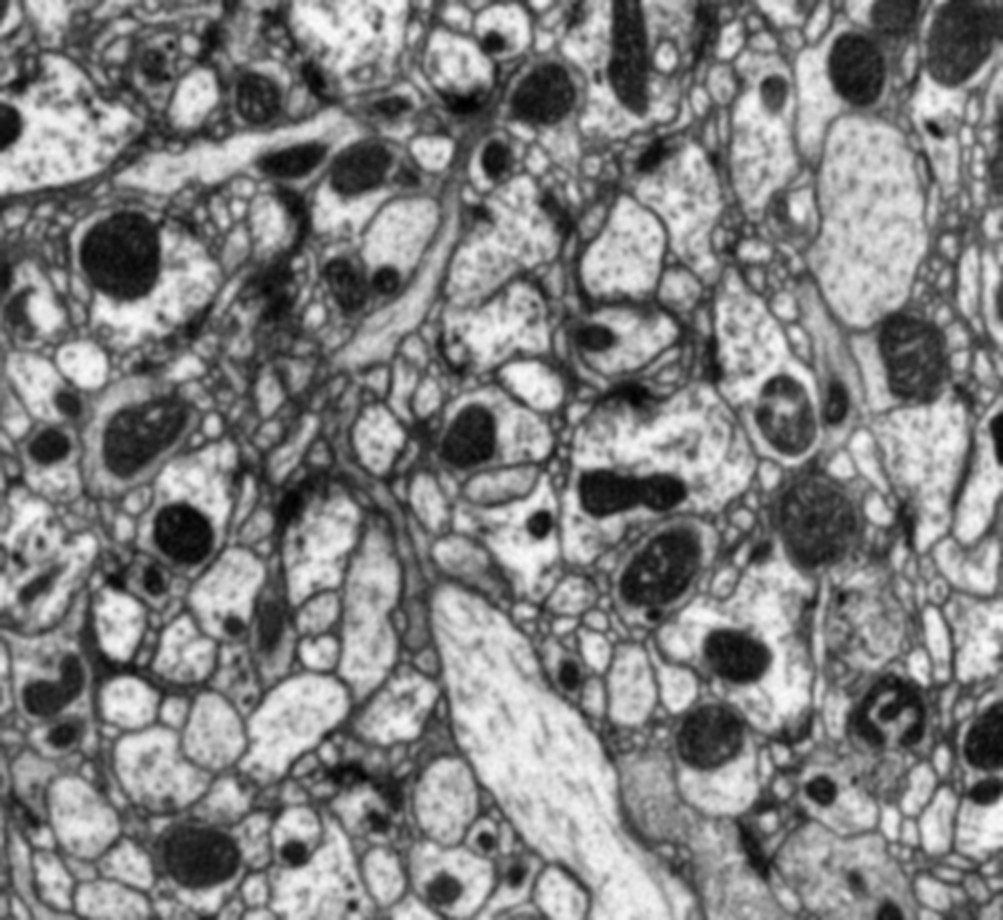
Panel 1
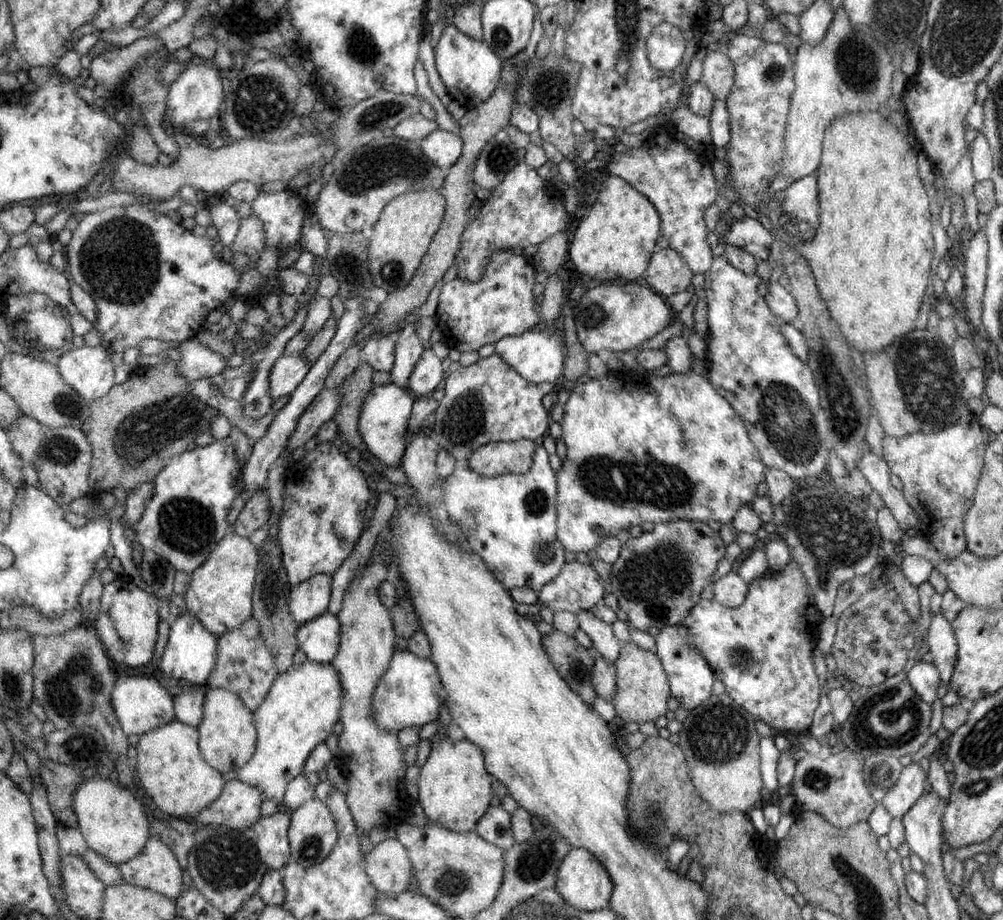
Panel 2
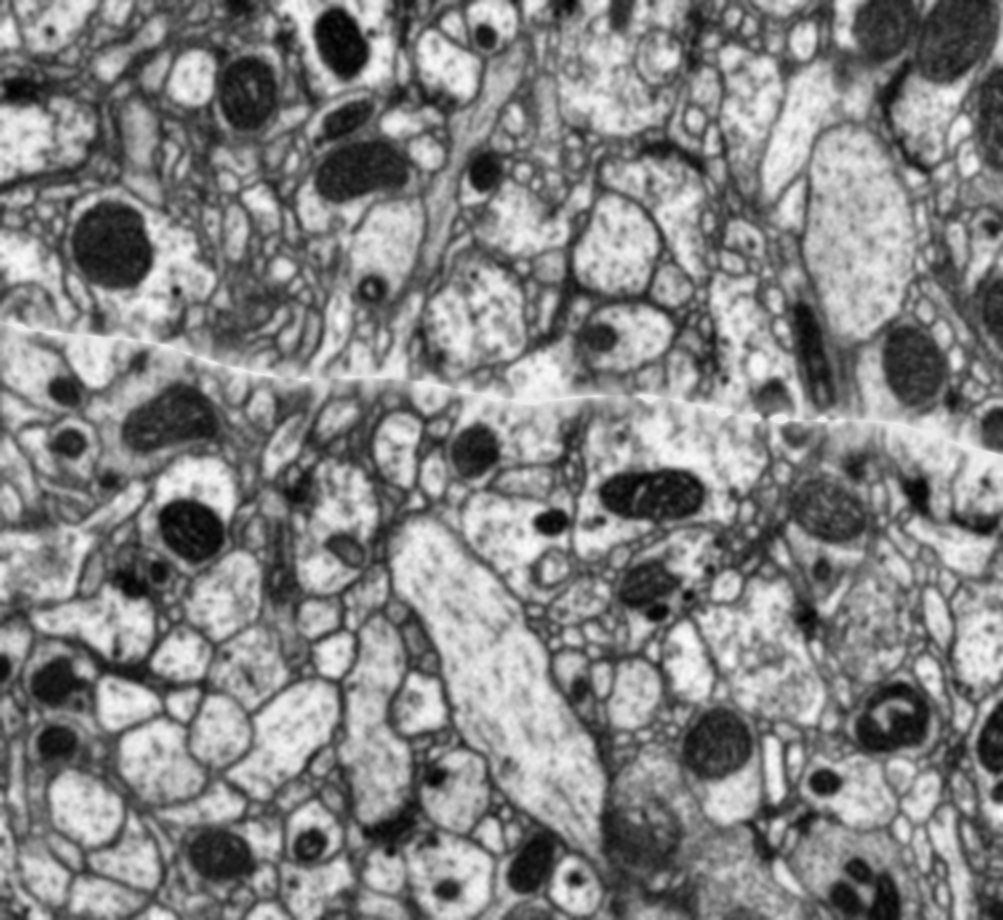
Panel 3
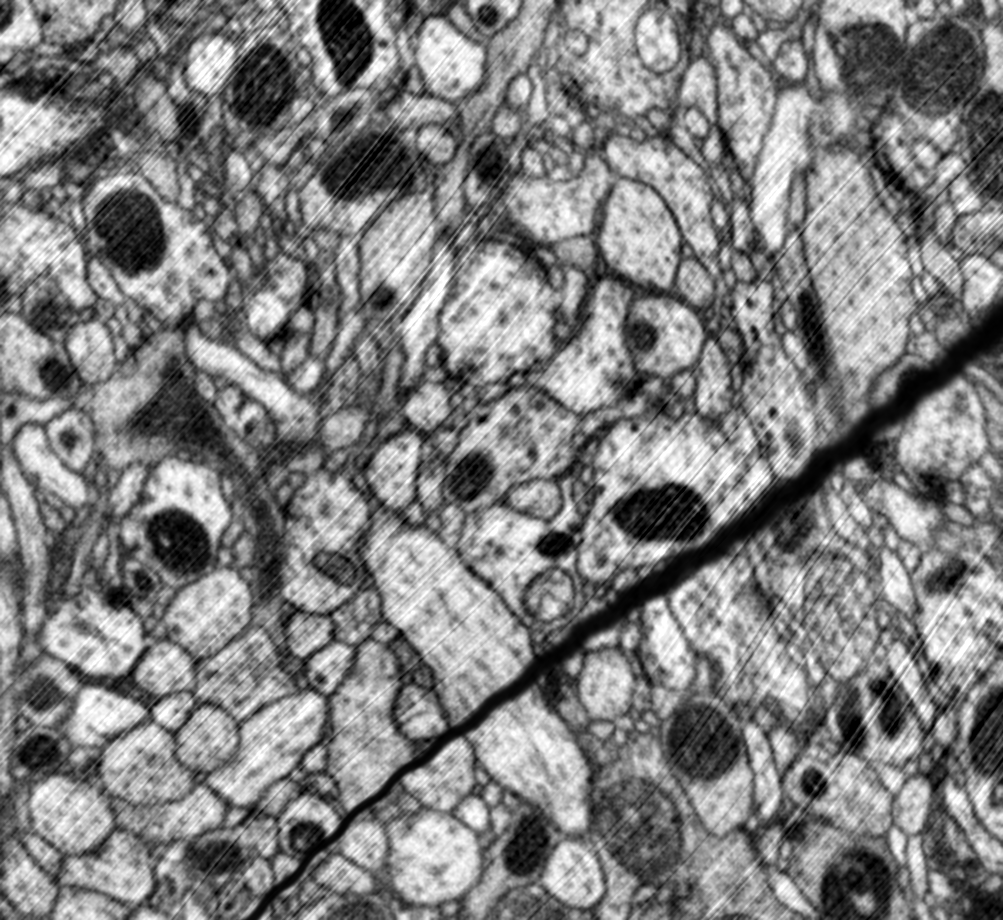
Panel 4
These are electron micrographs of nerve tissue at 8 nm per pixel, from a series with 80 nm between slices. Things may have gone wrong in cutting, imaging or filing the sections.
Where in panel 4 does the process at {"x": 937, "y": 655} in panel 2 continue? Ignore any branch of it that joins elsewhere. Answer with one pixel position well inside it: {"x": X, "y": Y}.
{"x": 893, "y": 580}

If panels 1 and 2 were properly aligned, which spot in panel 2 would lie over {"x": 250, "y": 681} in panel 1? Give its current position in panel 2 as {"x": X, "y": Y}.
{"x": 256, "y": 674}

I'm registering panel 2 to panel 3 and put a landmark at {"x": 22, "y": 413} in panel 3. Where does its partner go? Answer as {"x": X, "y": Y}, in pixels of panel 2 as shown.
{"x": 18, "y": 421}

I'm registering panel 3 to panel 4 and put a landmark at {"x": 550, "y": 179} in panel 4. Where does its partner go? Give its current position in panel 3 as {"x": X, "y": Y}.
{"x": 535, "y": 195}

